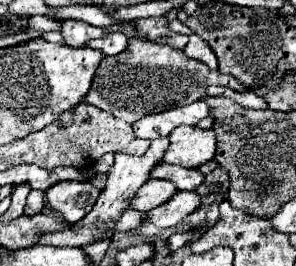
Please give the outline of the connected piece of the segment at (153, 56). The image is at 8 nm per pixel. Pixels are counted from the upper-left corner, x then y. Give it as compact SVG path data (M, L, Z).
M137 37L131 39L131 45L123 53L115 57L105 57L99 67L101 67L101 73L109 77L93 77L91 89L83 97L83 101L131 125L145 115L155 115L161 111L169 111L177 105L181 107L201 99L209 85L237 87L235 77L221 75L219 71L209 71L205 63L197 59L189 59L183 51L175 51L167 45L157 45Z

